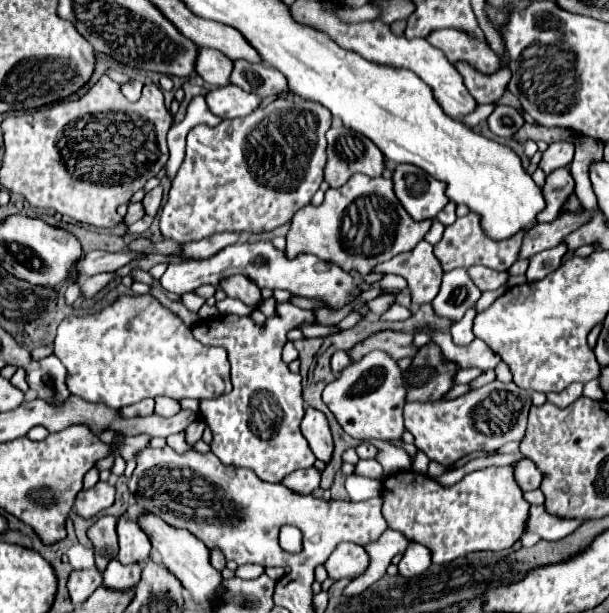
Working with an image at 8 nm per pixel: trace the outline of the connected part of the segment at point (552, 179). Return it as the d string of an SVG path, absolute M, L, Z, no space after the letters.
M567 166L557 168L547 176L543 194L545 194L547 206L541 212L541 222L551 222L553 218L557 218L557 214L561 212L565 202L571 198L571 194L575 194L575 182Z

